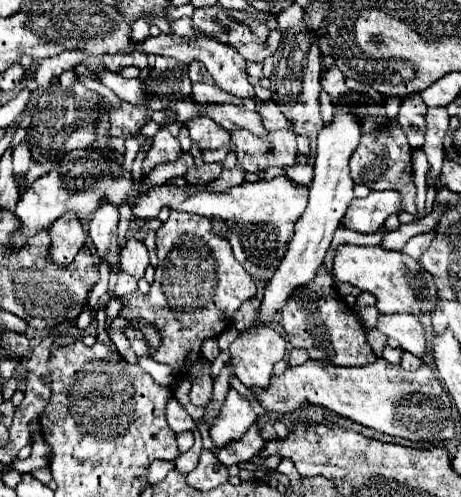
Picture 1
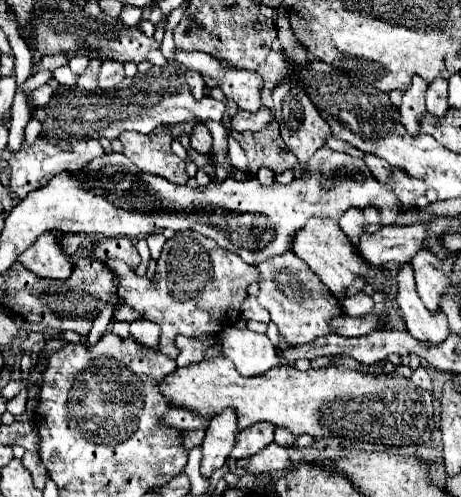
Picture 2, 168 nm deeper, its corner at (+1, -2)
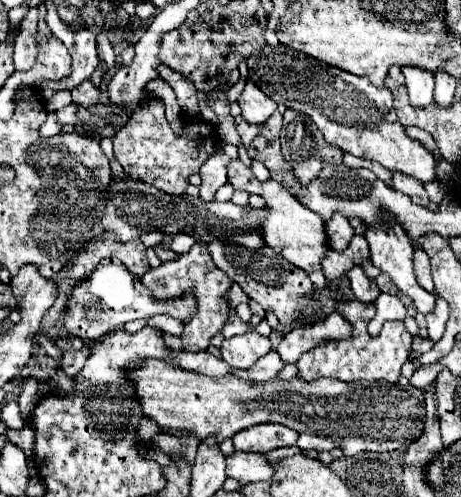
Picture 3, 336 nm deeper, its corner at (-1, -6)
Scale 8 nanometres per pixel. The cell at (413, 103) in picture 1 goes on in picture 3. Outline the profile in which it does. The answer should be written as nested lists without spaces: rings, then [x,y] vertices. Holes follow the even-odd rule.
[[[402,67],[402,73],[406,77],[410,103],[414,107],[428,105],[432,101],[432,91],[434,91],[434,75],[430,75],[428,71],[422,71],[420,67]]]

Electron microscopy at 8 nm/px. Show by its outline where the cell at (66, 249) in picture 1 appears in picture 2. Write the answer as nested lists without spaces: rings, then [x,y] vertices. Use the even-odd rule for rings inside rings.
[[[46,231],[18,257],[18,263],[28,271],[34,271],[38,277],[46,279],[68,279],[72,273],[70,257],[60,251],[60,243],[56,243],[56,231]]]

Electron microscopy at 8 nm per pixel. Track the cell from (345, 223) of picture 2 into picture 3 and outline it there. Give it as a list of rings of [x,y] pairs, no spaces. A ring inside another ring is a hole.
[[[332,215],[326,221],[326,231],[330,235],[330,247],[336,251],[344,251],[350,245],[350,239],[354,237],[354,229],[350,221],[342,215]]]

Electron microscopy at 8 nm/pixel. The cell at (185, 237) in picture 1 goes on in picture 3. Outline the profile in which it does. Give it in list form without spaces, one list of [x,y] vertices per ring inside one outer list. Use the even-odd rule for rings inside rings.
[[[196,241],[188,253],[180,253],[176,259],[164,261],[160,267],[146,271],[140,277],[140,283],[152,293],[152,299],[156,301],[176,301],[182,299],[186,293],[194,295],[198,311],[188,323],[184,323],[184,331],[180,335],[182,351],[206,351],[210,337],[220,333],[228,321],[230,305],[226,293],[234,281],[214,265],[208,245],[202,241]]]

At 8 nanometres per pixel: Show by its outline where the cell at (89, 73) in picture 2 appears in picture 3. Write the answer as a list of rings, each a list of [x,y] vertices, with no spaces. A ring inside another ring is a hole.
[[[78,25],[74,31],[74,51],[72,51],[72,75],[60,81],[46,81],[40,85],[42,95],[48,99],[54,91],[60,89],[74,89],[82,81],[90,79],[92,71],[98,65],[98,53],[96,46],[96,33],[88,25]]]

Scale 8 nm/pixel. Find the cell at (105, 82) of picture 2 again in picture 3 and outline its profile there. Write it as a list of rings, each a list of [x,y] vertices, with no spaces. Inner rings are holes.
[[[84,81],[84,83],[80,83],[78,87],[72,89],[72,101],[76,105],[84,105],[84,107],[98,103],[100,95],[102,95],[102,89],[98,85],[94,85],[92,81]]]

